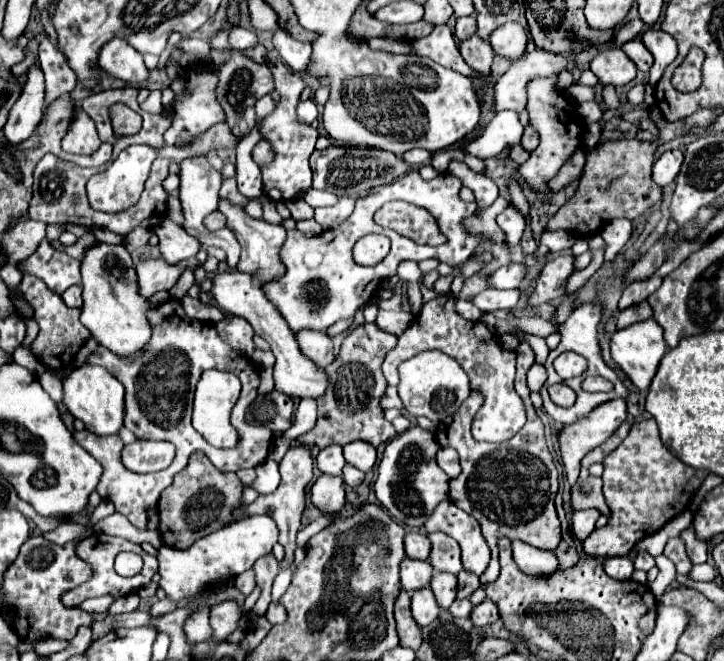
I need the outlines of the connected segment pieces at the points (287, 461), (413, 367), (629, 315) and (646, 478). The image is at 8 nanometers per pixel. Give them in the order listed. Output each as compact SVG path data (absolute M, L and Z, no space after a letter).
M296 445L296 447L290 447L288 453L284 455L284 459L280 461L280 475L282 475L282 481L278 485L278 489L272 493L272 495L260 495L254 503L246 505L246 511L244 515L256 515L256 513L262 513L262 515L270 515L276 523L278 523L278 529L280 529L280 537L278 537L278 543L286 549L286 557L284 561L280 563L282 567L288 567L292 563L292 557L294 557L294 549L296 549L296 533L300 529L300 517L302 517L302 511L304 511L304 489L306 485L312 481L312 457L310 457L310 449L306 445Z
M424 351L416 357L404 361L400 367L400 383L398 383L398 395L404 403L404 409L414 417L428 417L434 423L444 421L444 417L450 417L464 399L470 395L468 387L468 375L464 369L446 353L442 351Z
M642 301L640 305L632 305L624 311L620 311L618 315L618 329L624 329L624 327L630 327L634 323L640 323L640 321L646 321L652 317L652 309L648 305L648 301Z
M654 419L634 423L628 437L604 459L604 465L602 491L610 509L610 519L604 527L594 529L582 543L584 553L596 559L628 555L640 539L656 533L672 517L686 511L708 475L700 473L700 469L684 465L666 449L660 441L660 431Z

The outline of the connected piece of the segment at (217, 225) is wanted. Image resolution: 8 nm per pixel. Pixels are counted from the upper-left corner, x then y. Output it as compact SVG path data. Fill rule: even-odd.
M214 211L214 213L210 213L210 215L204 219L204 225L206 225L210 231L222 229L222 227L226 227L226 217L224 217L222 213Z

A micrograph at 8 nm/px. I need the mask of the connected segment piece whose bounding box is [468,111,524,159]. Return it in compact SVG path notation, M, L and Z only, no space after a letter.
M502 111L488 123L484 133L468 145L468 155L474 155L478 159L496 157L508 145L520 143L522 131L524 129L518 121L518 113L516 111Z

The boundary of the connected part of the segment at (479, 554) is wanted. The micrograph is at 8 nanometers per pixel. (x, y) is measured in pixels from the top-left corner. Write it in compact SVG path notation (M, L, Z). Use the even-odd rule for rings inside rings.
M442 501L432 517L426 521L426 529L442 531L458 541L462 549L462 565L466 571L482 575L490 561L490 549L480 533L480 523L476 523L468 513L456 509L452 501Z

